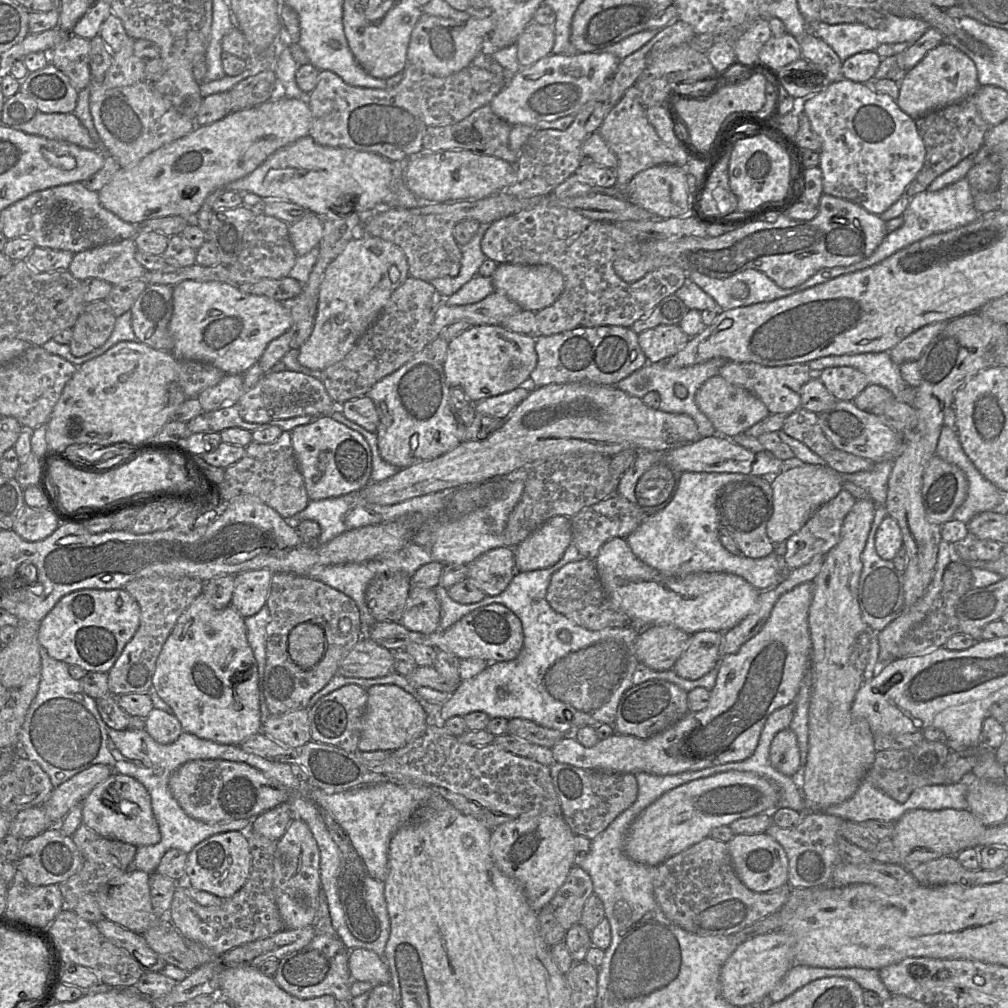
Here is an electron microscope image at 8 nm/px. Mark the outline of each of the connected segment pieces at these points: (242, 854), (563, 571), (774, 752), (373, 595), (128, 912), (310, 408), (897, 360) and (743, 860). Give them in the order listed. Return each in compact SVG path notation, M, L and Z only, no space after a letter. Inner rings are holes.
M230 831L213 835L197 844L188 854L185 882L197 890L226 899L237 893L250 873L251 852L245 833Z
M594 559L571 562L558 570L552 576L547 591L547 601L557 613L591 631L618 626L634 626L631 619L620 610L615 610L614 604L608 599Z
M787 728L779 731L770 746L772 766L789 777L796 777L800 768L800 753L795 733Z
M388 572L369 583L365 602L376 622L401 622L411 590L411 576L402 572Z
M128 871L97 888L96 902L105 919L113 921L130 931L143 935L159 919L154 912L150 898L150 875L144 871Z
M286 368L265 373L257 384L246 391L236 402L241 417L251 423L268 423L273 420L289 419L296 416L312 415L314 417L329 415L336 404L327 393L319 378Z
M948 322L932 323L910 334L889 351L892 361L898 366L918 361L925 348L944 330Z
M767 833L734 834L726 843L734 870L751 891L764 893L788 883L788 858L782 846Z

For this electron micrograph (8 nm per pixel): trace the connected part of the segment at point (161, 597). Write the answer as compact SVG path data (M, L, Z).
M143 577L129 581L124 589L140 606L139 627L107 672L110 694L146 693L152 686L156 661L179 616L202 593L203 581L194 577Z

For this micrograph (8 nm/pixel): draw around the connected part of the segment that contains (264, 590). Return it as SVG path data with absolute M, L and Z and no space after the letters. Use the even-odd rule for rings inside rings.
M266 568L236 574L230 605L244 618L258 613L267 603L272 574Z

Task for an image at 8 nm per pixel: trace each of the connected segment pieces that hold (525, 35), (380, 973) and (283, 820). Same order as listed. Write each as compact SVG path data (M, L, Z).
M529 23L516 41L517 59L521 67L528 67L549 55L554 45L554 27Z
M350 950L348 966L353 980L372 984L389 984L391 981L385 959L371 950Z
M287 803L275 806L252 820L251 830L260 836L278 840L293 819Z

